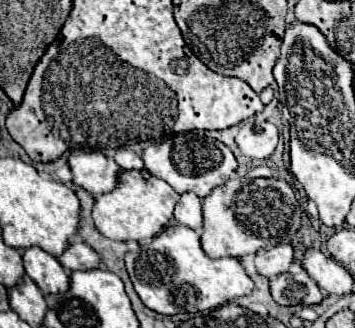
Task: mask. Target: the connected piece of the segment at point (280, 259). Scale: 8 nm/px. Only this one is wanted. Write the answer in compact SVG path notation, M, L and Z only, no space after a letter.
M284 241L270 249L260 249L254 257L254 265L260 275L274 277L290 269L294 261L294 253L296 253L296 245L292 241Z

